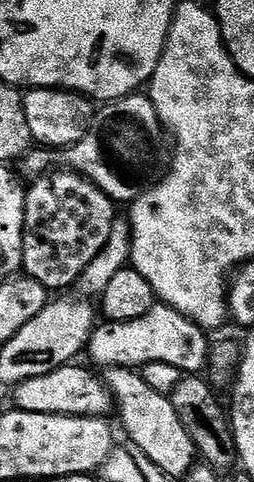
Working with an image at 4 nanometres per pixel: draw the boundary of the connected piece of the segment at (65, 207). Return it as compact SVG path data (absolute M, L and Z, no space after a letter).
M50 170L43 176L38 176L28 185L25 194L25 225L23 226L23 258L21 266L24 275L35 278L37 282L43 282L43 286L50 290L56 288L69 288L78 283L83 274L83 270L87 270L87 266L91 266L91 261L94 260L95 254L99 254L99 250L103 250L103 246L107 242L107 234L111 234L111 226L115 219L115 202L107 194L103 194L103 190L99 190L99 186L95 186L85 176L81 176L78 172L70 172L68 170Z

